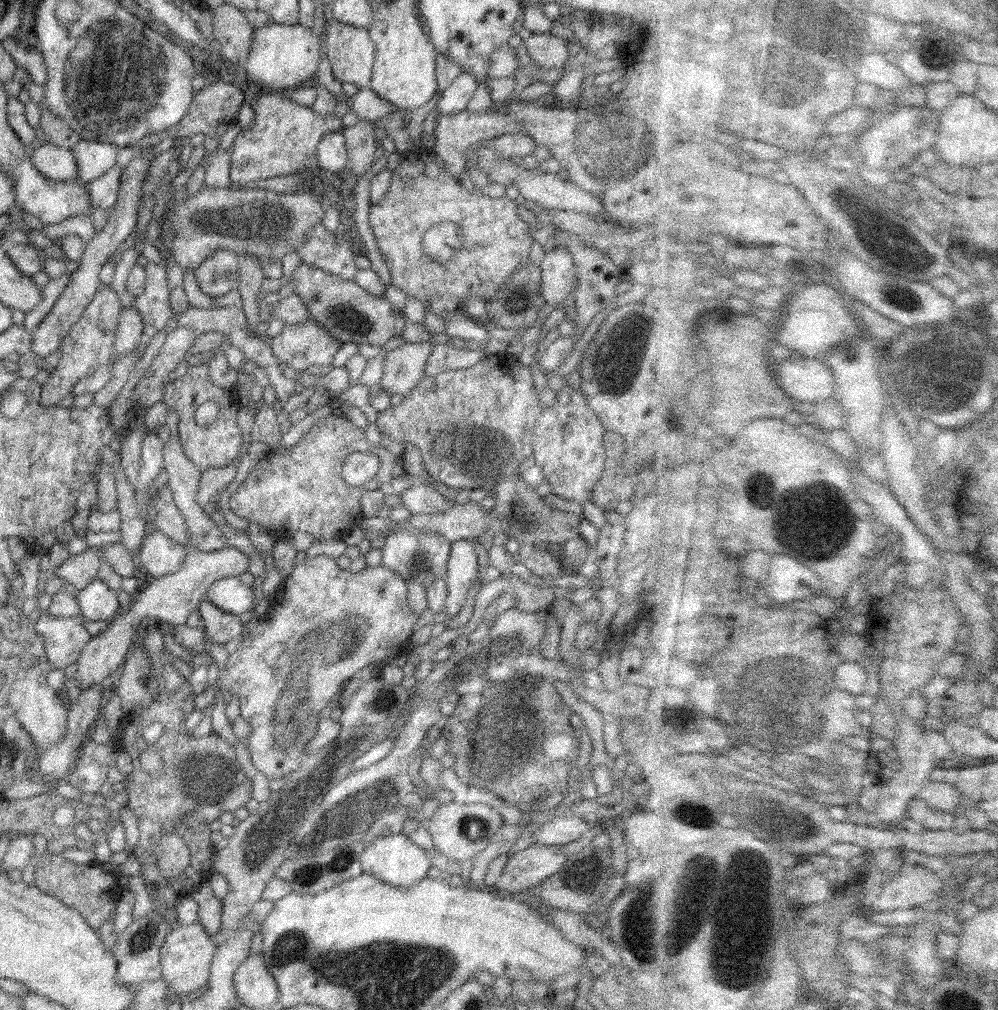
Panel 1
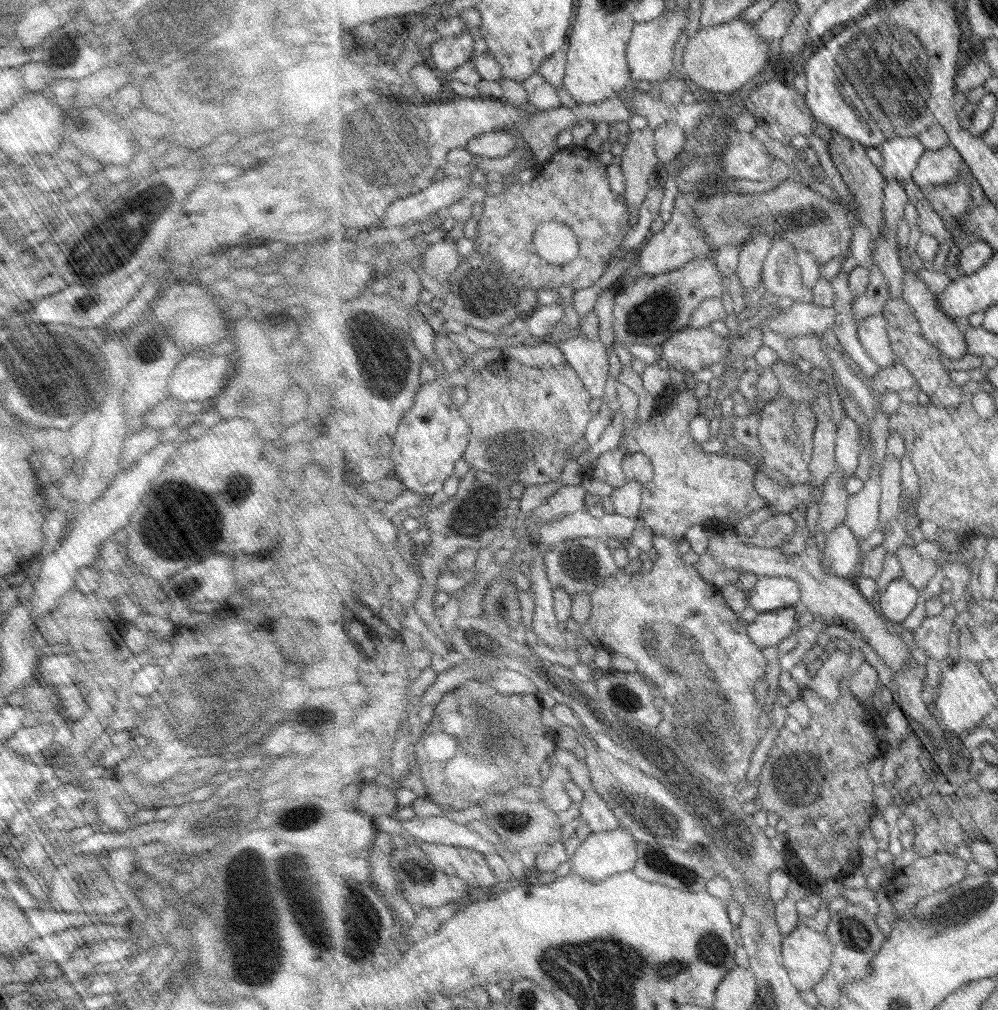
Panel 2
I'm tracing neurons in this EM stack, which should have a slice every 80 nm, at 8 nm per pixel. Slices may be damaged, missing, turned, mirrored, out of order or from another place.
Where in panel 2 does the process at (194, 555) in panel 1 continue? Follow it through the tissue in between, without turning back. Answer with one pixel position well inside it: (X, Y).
(825, 596)

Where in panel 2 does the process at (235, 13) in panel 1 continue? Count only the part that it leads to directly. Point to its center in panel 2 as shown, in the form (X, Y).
(776, 23)

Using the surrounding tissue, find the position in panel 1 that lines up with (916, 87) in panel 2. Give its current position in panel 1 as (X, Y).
(81, 87)

